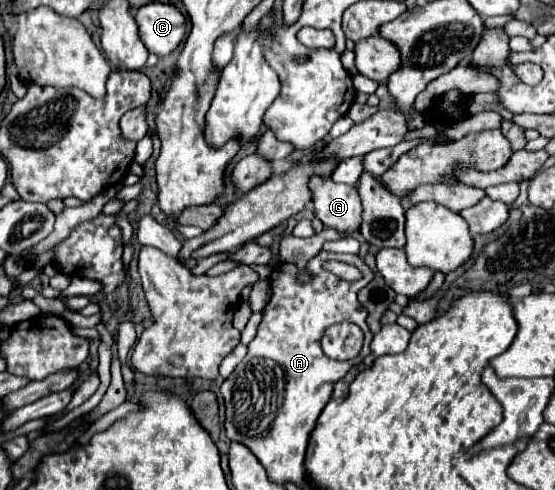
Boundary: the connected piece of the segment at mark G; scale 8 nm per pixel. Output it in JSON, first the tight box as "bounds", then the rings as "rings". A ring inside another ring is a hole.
{"bounds":[309,176,363,238],"rings":[[[317,176],[311,178],[309,186],[313,192],[315,214],[323,226],[337,230],[341,238],[349,238],[353,232],[359,232],[363,208],[355,188]]]}

